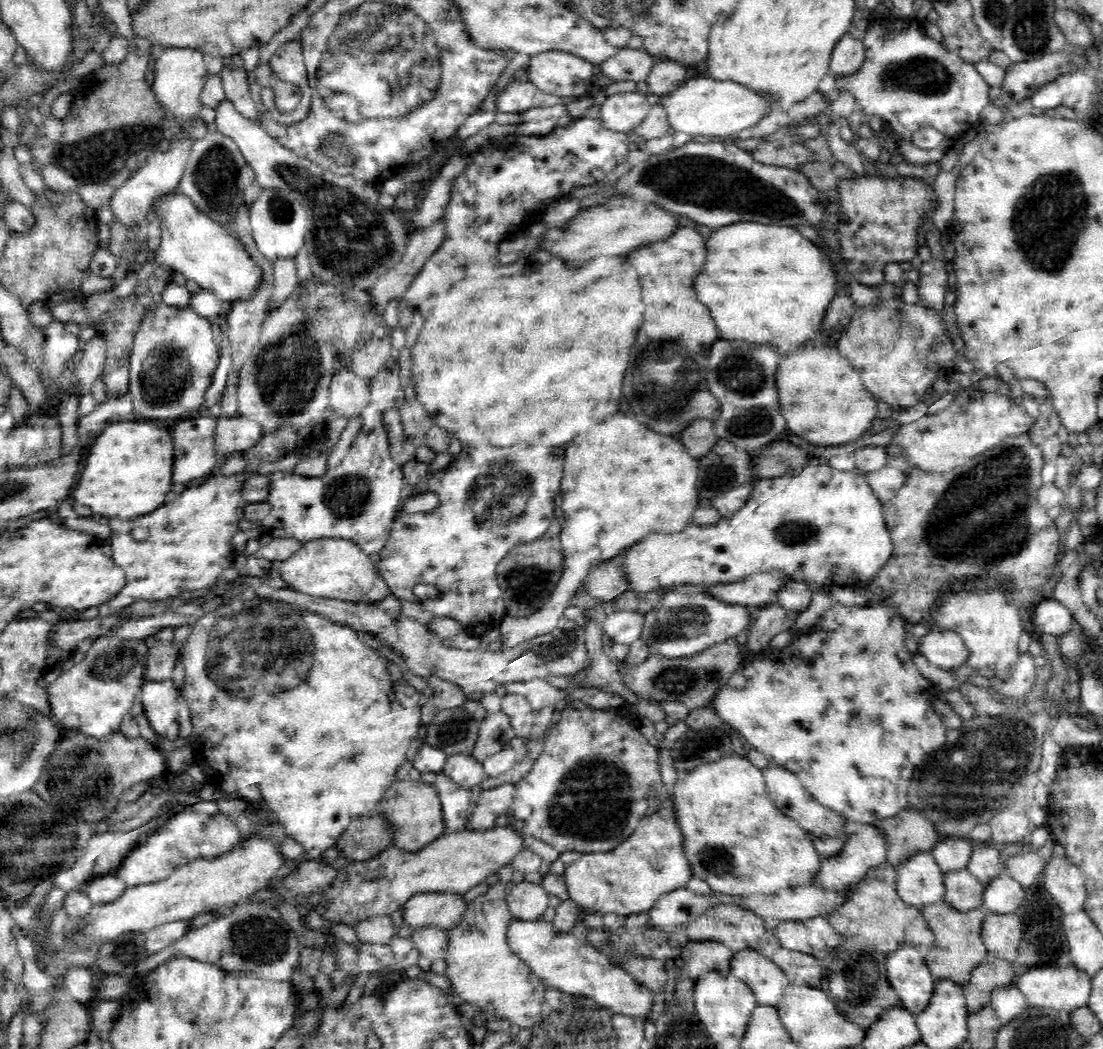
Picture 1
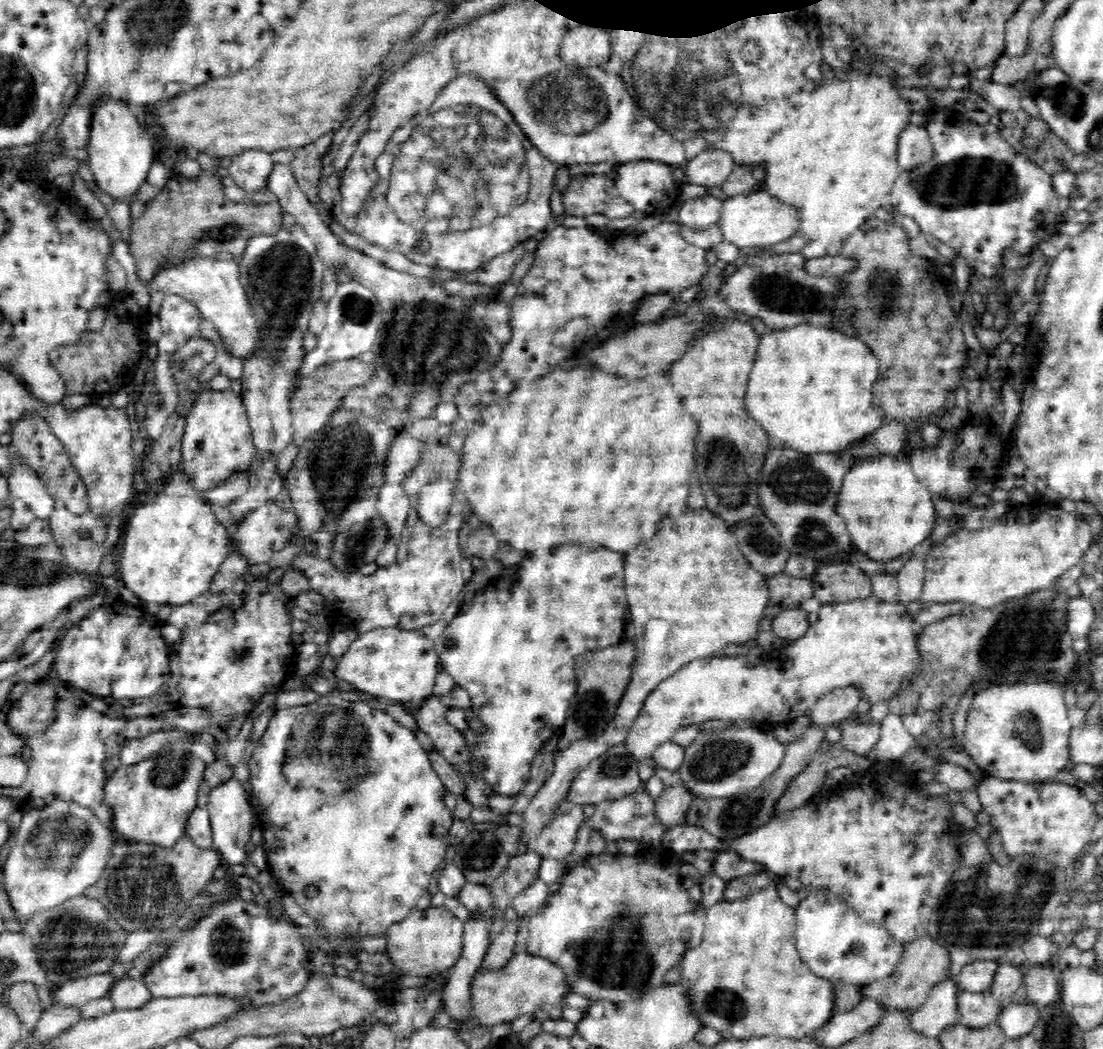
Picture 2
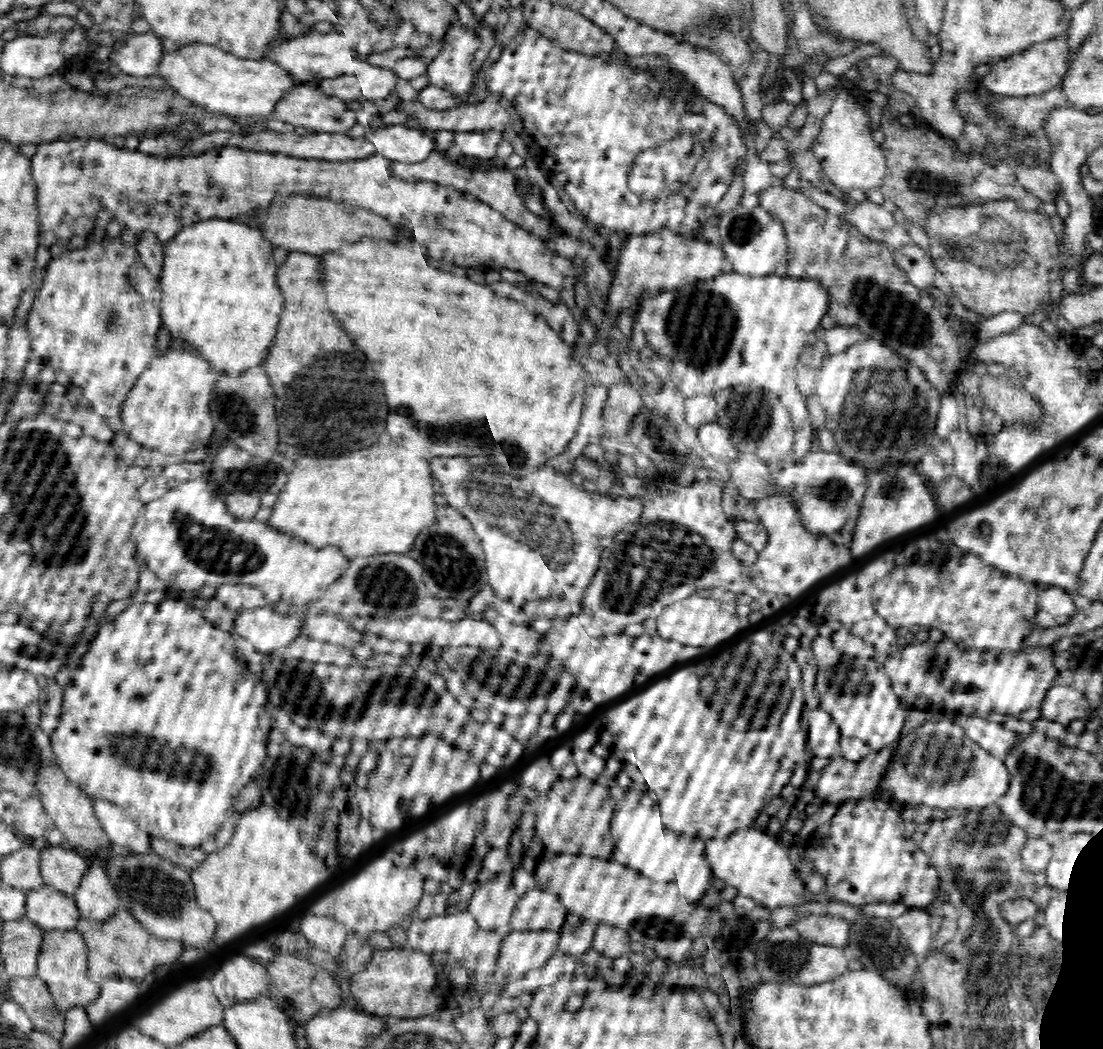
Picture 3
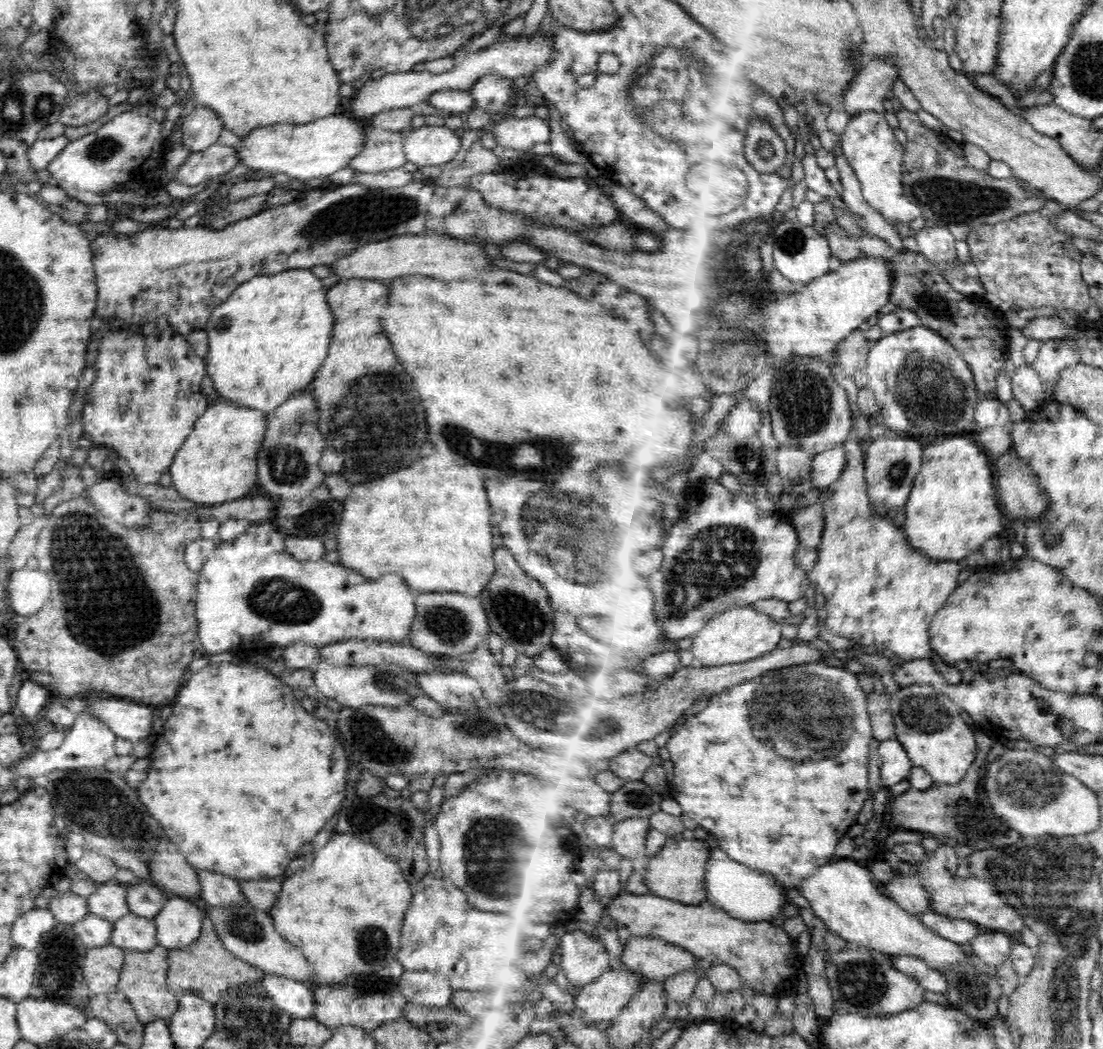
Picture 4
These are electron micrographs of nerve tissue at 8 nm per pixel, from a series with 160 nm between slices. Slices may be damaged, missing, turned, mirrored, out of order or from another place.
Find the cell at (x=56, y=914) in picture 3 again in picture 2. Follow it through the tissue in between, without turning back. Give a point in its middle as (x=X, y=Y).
(x=978, y=1011)

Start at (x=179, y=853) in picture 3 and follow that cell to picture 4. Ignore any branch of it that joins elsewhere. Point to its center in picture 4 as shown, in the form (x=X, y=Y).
(x=261, y=895)

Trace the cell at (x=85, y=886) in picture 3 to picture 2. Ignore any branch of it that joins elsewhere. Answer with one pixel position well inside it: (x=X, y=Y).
(x=940, y=1010)

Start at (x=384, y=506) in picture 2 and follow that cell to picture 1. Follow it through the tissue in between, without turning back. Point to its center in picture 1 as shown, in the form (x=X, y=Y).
(x=348, y=395)

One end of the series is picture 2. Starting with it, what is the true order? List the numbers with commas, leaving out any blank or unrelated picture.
2, 1, 4, 3

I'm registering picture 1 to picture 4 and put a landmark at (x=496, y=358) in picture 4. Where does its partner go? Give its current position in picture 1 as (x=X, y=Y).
(x=561, y=333)

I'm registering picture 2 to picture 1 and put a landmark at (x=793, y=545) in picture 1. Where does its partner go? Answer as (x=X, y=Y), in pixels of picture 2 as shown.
(x=844, y=674)

